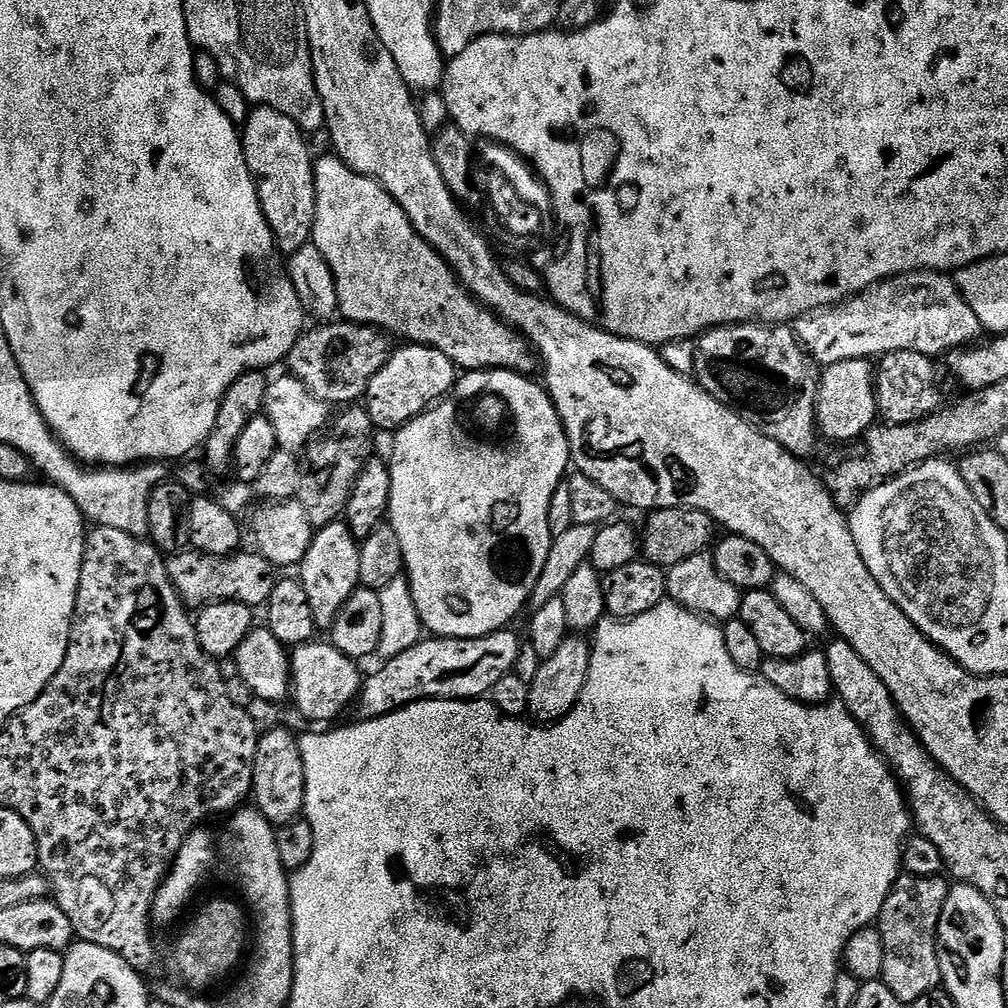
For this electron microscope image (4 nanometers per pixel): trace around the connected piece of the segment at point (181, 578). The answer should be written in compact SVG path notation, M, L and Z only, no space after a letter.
M185 550L173 552L167 557L170 582L189 609L199 610L205 604L217 604L219 600L242 602L247 608L259 609L267 605L278 579L275 567L256 550L241 550L231 556L211 556L205 552Z

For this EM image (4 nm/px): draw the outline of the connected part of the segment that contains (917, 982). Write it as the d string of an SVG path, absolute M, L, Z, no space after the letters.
M901 875L880 911L878 927L886 945L882 983L894 994L894 998L906 1006L922 998L922 994L937 991L941 987L940 963L934 941L949 887L949 881L943 875Z

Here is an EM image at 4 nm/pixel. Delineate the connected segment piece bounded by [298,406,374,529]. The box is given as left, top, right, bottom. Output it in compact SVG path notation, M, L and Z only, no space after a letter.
M348 406L341 412L344 413L337 420L335 417L331 421L326 432L326 436L332 440L326 441L316 456L317 470L332 476L332 481L325 488L320 484L312 484L309 486L308 492L301 491L298 496L315 529L325 528L328 524L335 524L347 513L350 494L354 490L354 482L358 478L358 474L362 474L362 466L374 456L374 452L372 452L374 425L367 407Z

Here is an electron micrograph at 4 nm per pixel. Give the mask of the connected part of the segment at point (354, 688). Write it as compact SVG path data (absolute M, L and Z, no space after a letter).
M309 642L299 645L291 653L290 663L292 665L292 686L290 689L291 703L296 703L296 708L308 720L317 720L317 725L324 726L327 720L340 716L349 711L356 703L356 697L360 694L362 683L362 672L359 672L357 661L350 659L346 654L339 652L330 642Z

